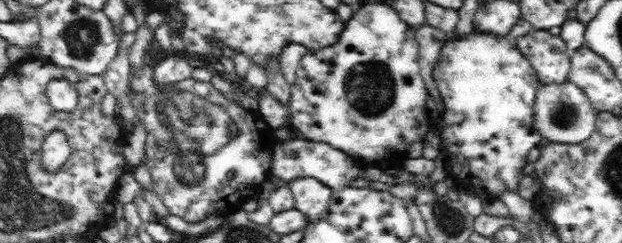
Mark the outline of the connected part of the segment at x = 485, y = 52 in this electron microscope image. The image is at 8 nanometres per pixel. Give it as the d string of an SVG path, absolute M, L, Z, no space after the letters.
M473 28L468 33L454 33L439 45L437 60L431 67L431 81L442 101L439 113L440 147L446 177L460 193L479 198L500 199L506 193L518 193L526 177L530 149L539 145L541 133L534 127L533 107L535 91L540 84L530 60L518 49L509 34Z

